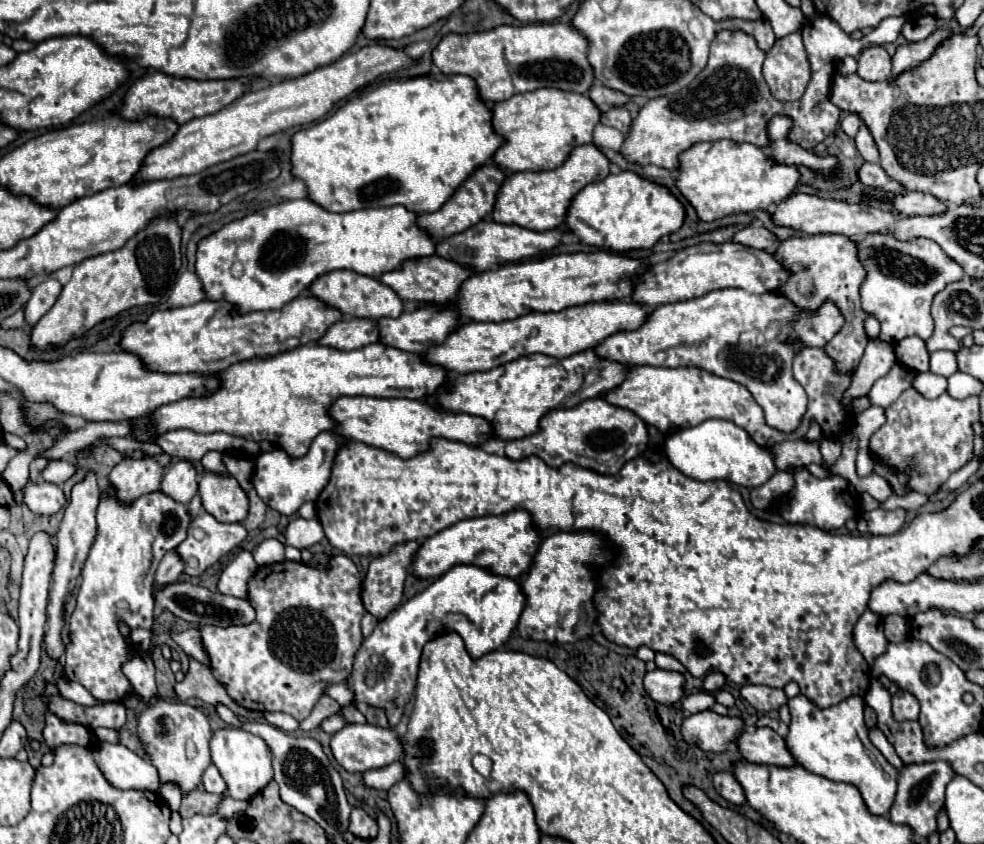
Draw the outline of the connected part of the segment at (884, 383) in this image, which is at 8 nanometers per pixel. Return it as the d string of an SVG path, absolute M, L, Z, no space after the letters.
M896 363L884 377L880 377L870 393L868 393L868 399L872 405L878 405L878 407L888 407L892 401L896 401L900 397L900 393L908 387L912 387L912 381L916 379L918 371L916 369L910 369L902 363Z

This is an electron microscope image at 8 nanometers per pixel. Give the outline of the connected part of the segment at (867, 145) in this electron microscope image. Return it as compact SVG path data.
M862 123L858 135L856 135L856 147L858 151L862 153L862 157L868 161L868 163L878 163L878 149L876 149L876 143L874 143L874 137L870 135L868 127Z

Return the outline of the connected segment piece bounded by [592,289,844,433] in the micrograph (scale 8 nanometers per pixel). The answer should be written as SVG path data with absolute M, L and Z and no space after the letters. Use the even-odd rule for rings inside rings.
M718 289L708 295L690 299L690 301L660 305L648 313L646 321L638 329L614 333L614 335L606 337L602 343L598 343L596 347L592 347L592 351L602 359L616 361L622 365L652 365L652 367L670 367L670 369L698 367L698 369L718 375L718 377L736 381L754 395L756 403L766 413L770 413L772 427L790 433L792 429L796 429L800 425L800 419L806 409L806 393L804 393L802 385L792 377L792 357L796 357L796 353L804 347L824 347L826 341L830 341L834 337L834 333L840 331L842 325L844 325L844 317L832 301L826 301L816 313L808 313L808 311L796 309L786 297L782 297L778 293L752 295L742 289ZM772 323L782 325L782 337L766 341L762 347L746 347L746 345L738 343L740 333L750 331L750 329L760 329L764 333L768 327L772 327ZM786 337L794 337L798 341L794 345L784 345L782 341Z

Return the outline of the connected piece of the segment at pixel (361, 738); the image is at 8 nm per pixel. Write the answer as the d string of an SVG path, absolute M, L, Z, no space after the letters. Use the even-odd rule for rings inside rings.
M346 725L338 733L334 733L334 739L330 739L330 749L334 759L340 767L344 767L350 773L364 773L370 769L386 767L400 759L400 739L396 737L394 729L384 729L376 725Z

